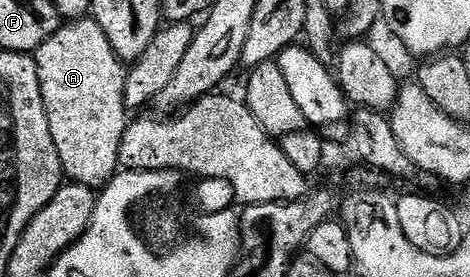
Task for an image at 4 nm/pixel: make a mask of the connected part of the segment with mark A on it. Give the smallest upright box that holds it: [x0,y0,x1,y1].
[35,19,127,191]

